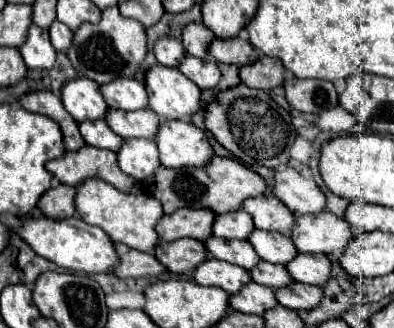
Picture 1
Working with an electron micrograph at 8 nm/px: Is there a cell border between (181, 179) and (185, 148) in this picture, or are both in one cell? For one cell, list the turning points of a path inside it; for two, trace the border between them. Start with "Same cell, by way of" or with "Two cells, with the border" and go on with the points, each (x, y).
Two cells, with the border (161, 166), (165, 166), (166, 168), (174, 170), (204, 169), (204, 166), (207, 166), (215, 158), (215, 156)

